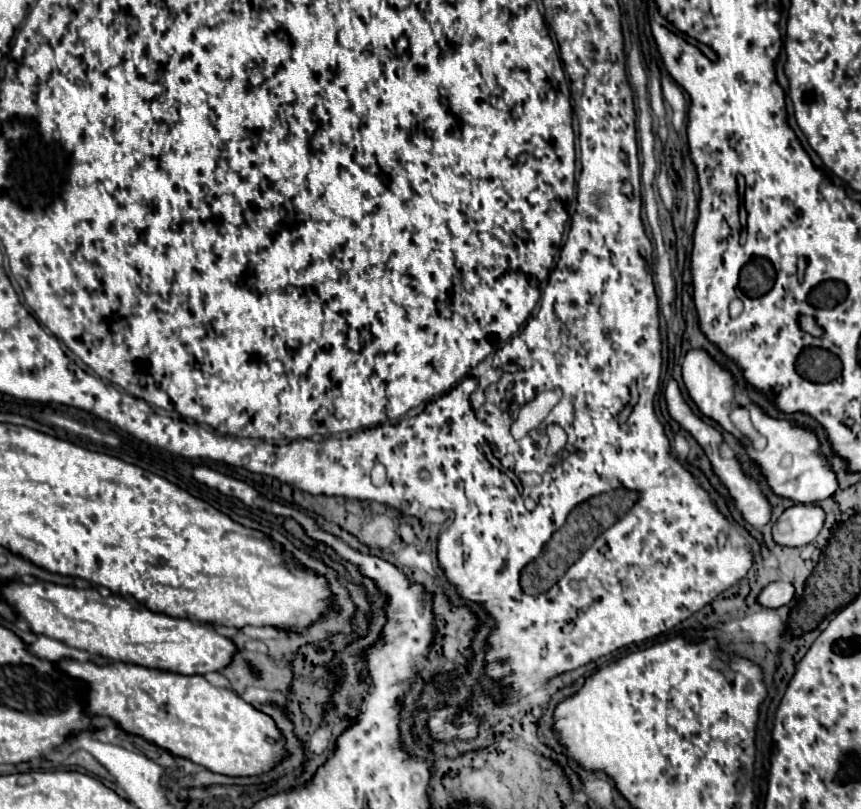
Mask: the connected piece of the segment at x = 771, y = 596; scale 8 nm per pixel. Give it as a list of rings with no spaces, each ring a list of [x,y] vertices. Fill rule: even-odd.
[[[790,581],[770,583],[770,585],[758,595],[758,601],[760,601],[764,607],[770,607],[770,609],[784,607],[784,605],[788,605],[792,599],[794,599],[794,585],[792,585]]]

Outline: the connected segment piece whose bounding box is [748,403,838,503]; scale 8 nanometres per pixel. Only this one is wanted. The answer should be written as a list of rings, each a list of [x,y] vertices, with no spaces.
[[[750,403],[750,417],[752,425],[758,427],[758,433],[762,433],[768,439],[768,445],[762,451],[748,449],[748,453],[760,465],[762,473],[768,479],[768,485],[776,495],[800,503],[818,503],[822,499],[832,497],[838,491],[838,477],[832,471],[828,457],[822,455],[822,443],[814,429],[788,419],[774,419],[756,403]]]

